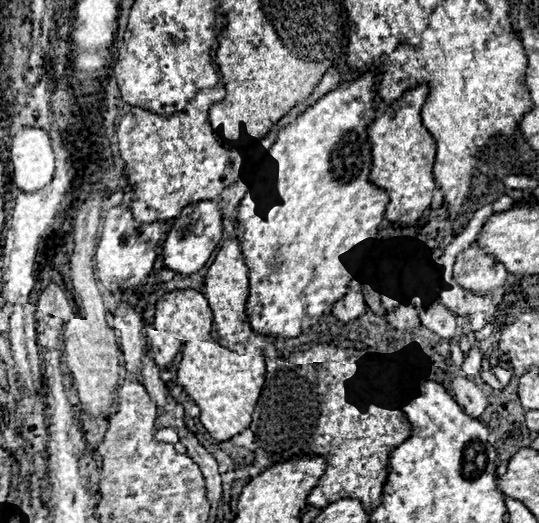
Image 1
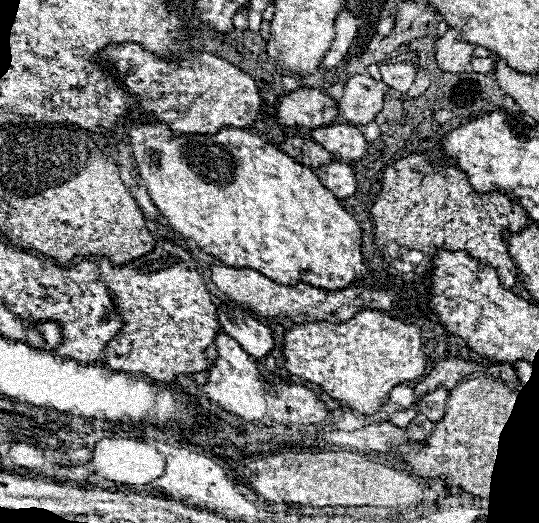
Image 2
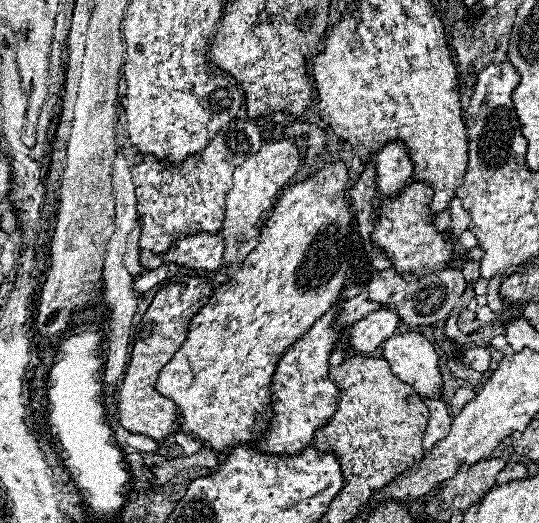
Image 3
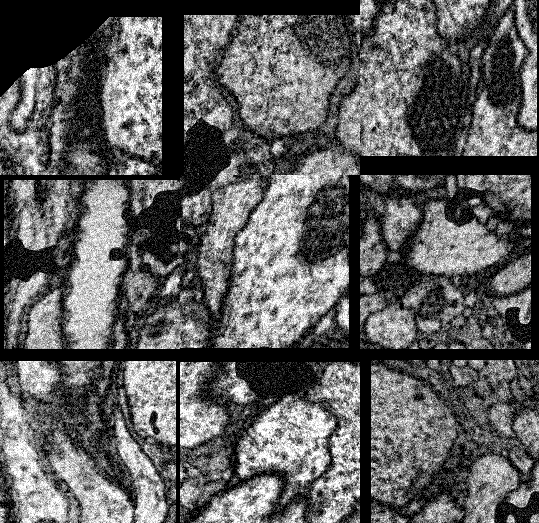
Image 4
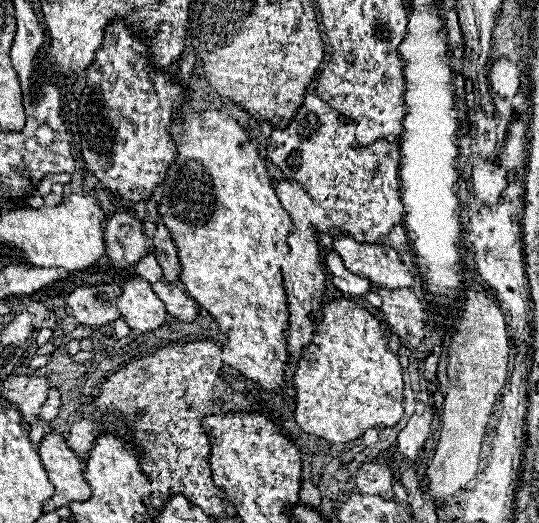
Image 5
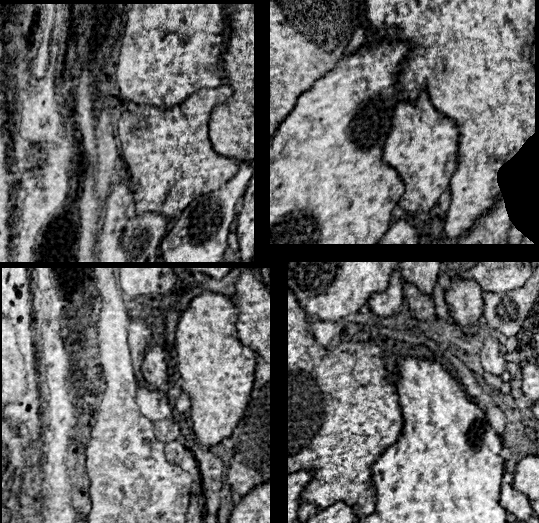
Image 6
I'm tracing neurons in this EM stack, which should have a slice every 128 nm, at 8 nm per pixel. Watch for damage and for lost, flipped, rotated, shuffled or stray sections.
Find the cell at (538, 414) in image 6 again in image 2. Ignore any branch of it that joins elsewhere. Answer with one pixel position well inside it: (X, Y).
(481, 65)

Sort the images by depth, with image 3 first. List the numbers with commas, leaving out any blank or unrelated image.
3, 4, 5, 2, 1, 6

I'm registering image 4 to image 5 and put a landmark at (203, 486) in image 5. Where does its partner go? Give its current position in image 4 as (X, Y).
(330, 489)

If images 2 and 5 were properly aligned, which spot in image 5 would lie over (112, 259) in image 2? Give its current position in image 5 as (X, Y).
(305, 98)

